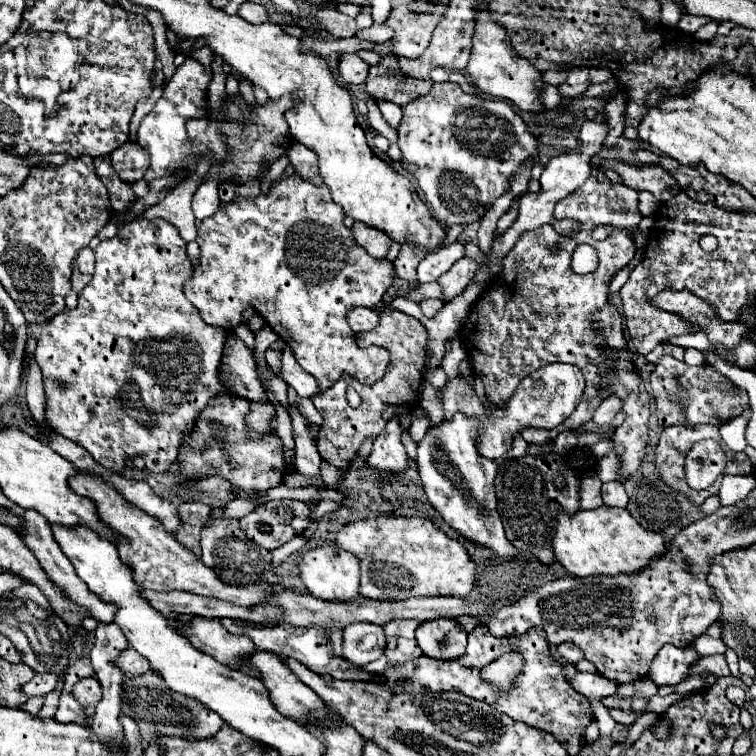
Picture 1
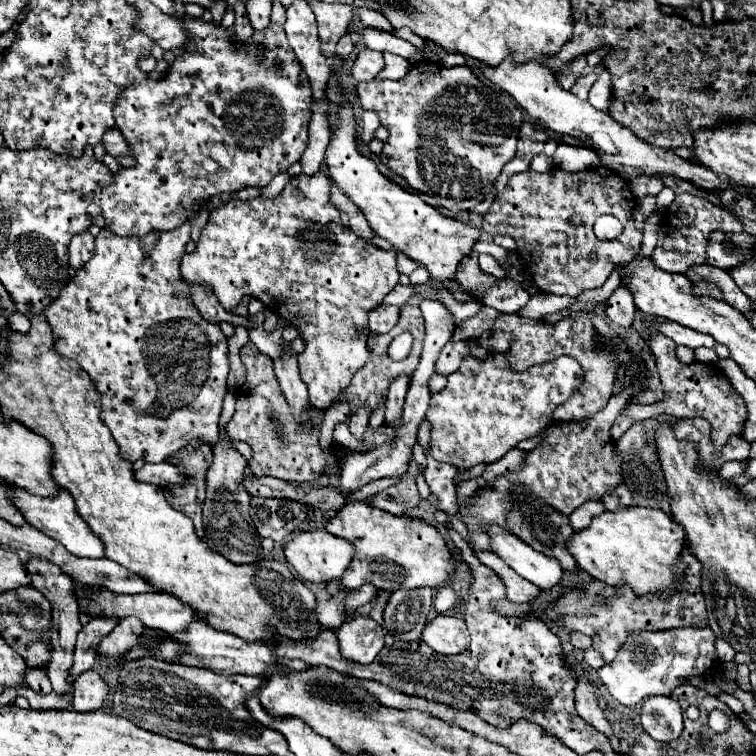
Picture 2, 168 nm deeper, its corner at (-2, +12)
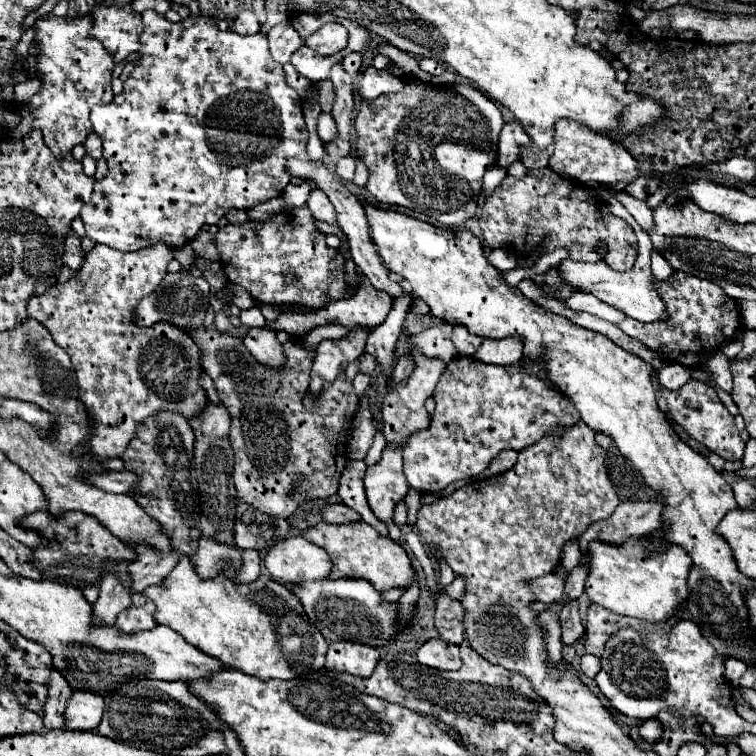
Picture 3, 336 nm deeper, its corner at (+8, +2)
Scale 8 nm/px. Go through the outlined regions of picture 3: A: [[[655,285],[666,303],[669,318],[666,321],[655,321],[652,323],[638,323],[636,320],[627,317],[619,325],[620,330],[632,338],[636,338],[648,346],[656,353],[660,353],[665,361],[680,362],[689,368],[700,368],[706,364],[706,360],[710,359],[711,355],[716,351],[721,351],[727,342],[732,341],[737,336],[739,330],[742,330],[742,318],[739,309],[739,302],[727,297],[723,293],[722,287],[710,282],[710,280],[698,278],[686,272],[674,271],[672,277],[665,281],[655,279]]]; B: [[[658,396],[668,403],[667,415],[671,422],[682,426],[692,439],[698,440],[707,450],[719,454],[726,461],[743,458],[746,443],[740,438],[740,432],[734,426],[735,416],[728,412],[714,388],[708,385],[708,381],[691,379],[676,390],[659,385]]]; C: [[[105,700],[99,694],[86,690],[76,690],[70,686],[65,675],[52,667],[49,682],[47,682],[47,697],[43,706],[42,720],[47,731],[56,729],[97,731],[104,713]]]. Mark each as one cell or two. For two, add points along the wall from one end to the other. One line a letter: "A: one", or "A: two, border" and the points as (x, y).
A: one
B: one
C: two, border (75, 689), (65, 703), (63, 712), (65, 728)

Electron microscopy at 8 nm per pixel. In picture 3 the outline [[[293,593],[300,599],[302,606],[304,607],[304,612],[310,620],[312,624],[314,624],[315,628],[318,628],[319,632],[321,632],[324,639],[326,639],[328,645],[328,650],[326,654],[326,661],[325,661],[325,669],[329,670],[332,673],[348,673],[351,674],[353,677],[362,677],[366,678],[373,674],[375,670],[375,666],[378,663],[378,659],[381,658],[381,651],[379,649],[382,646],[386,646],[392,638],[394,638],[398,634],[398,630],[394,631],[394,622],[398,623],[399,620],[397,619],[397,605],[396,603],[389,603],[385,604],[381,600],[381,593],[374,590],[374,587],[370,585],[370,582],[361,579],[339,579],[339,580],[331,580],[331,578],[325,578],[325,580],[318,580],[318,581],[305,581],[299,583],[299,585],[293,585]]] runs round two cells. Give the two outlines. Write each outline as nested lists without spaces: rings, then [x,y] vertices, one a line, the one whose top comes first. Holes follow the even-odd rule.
[[[329,577],[325,580],[305,581],[293,585],[293,593],[300,599],[304,612],[327,643],[351,640],[380,649],[398,634],[397,629],[394,631],[394,622],[399,622],[396,603],[383,603],[381,593],[374,590],[366,580],[331,580]]]
[[[351,640],[330,642],[326,654],[325,669],[332,673],[348,673],[353,677],[366,678],[373,674],[381,651]]]

